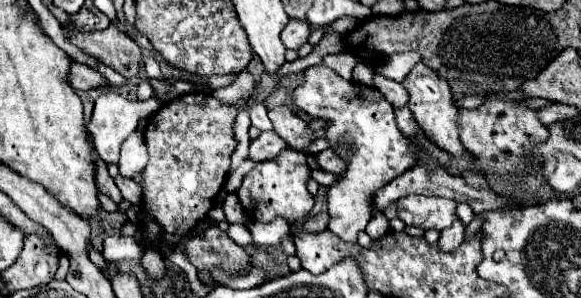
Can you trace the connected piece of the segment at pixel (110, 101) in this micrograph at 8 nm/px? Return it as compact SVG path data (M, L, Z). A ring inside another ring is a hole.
M116 93L100 95L94 103L94 113L92 113L92 119L88 123L88 131L92 135L92 143L94 143L94 149L100 155L100 159L106 163L118 163L122 141L136 131L138 119L150 117L154 111L160 109L160 105L162 103L158 97L150 97L148 101L128 101Z

